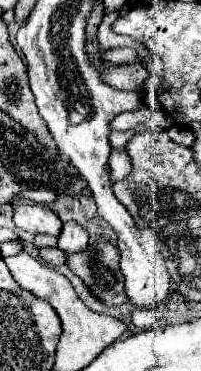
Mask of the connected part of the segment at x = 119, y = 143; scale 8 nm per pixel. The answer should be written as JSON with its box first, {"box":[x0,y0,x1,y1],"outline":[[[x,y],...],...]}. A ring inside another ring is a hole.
{"box":[110,130,136,150],"outline":[[[126,130],[126,132],[112,132],[110,134],[110,144],[118,150],[124,150],[126,148],[126,142],[134,136],[136,132],[134,130]]]}

